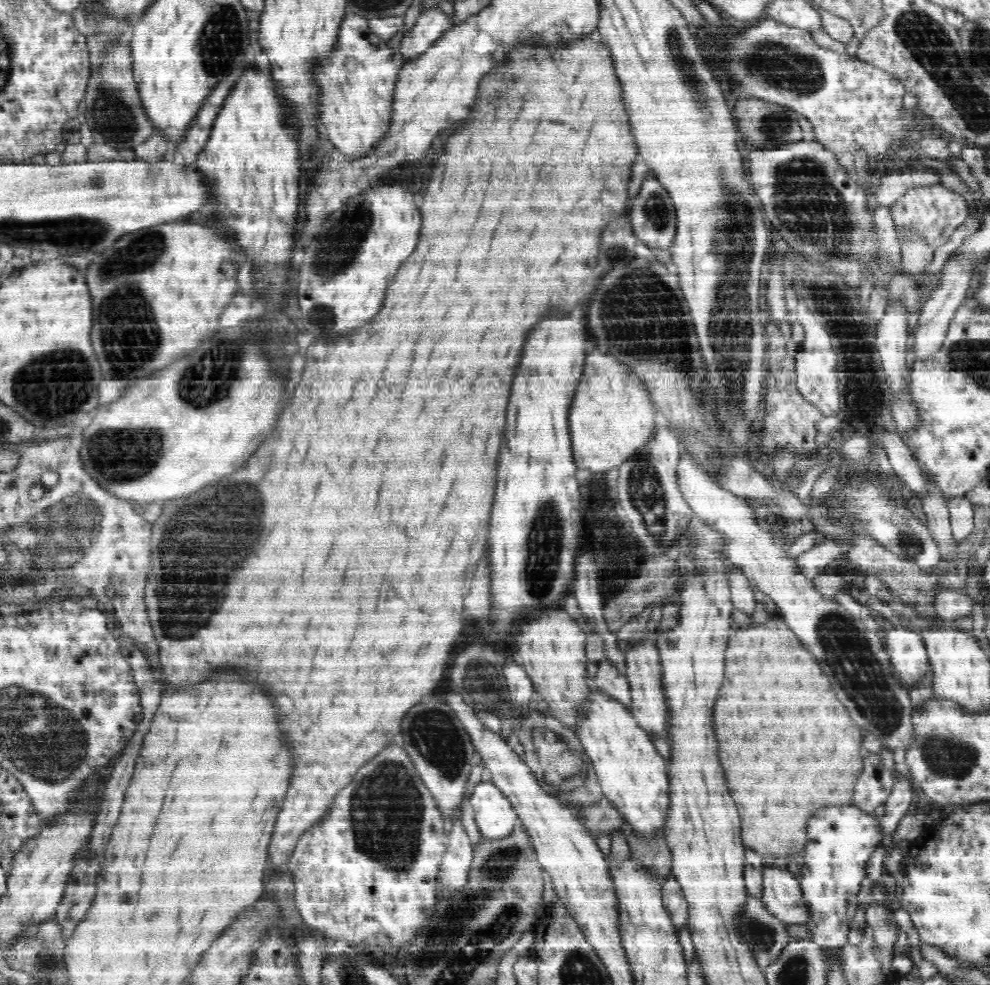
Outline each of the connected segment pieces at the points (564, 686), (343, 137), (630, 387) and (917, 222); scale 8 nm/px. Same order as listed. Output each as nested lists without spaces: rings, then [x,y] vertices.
[[[562,610],[550,612],[550,616],[540,616],[538,620],[526,620],[526,624],[522,624],[522,632],[518,632],[518,644],[514,644],[514,660],[528,672],[528,676],[536,684],[534,688],[540,694],[540,698],[548,702],[550,708],[546,713],[573,732],[581,706],[594,691],[590,680],[586,678],[586,639],[586,634],[580,630],[578,622]]]
[[[345,14],[338,31],[338,52],[334,52],[334,60],[322,68],[322,88],[326,88],[326,112],[322,112],[322,126],[326,128],[328,140],[338,148],[336,155],[347,162],[368,158],[374,148],[388,136],[392,128],[392,110],[397,78],[406,60],[393,48],[389,48],[386,39],[376,35],[367,26],[367,18]]]
[[[594,350],[584,362],[583,375],[570,406],[569,429],[573,438],[573,459],[577,468],[590,472],[617,470],[640,448],[648,445],[662,423],[650,398],[648,387],[642,388],[640,375],[612,356]]]
[[[938,184],[908,189],[889,207],[889,211],[898,238],[919,234],[930,248],[935,249],[944,246],[958,226],[966,222],[968,205],[962,195]]]

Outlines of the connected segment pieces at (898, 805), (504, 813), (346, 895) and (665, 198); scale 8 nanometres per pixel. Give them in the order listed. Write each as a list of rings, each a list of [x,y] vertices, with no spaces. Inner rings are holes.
[[[900,775],[900,778],[895,781],[895,786],[886,802],[886,812],[880,817],[882,825],[882,833],[894,833],[898,828],[901,819],[908,814],[912,797],[914,796],[912,781]]]
[[[482,781],[472,790],[469,809],[474,813],[475,822],[483,841],[501,840],[514,832],[521,821],[514,811],[509,798],[489,781]]]
[[[390,744],[384,748],[374,760],[370,760],[364,768],[358,770],[350,786],[346,786],[334,800],[330,814],[322,818],[316,826],[310,826],[295,845],[294,852],[291,852],[289,863],[285,867],[292,875],[295,886],[295,905],[302,917],[307,930],[318,930],[325,937],[332,938],[336,943],[344,941],[348,944],[360,944],[363,947],[391,949],[396,951],[406,947],[416,936],[418,928],[424,926],[424,922],[430,918],[430,912],[434,912],[436,904],[436,878],[439,876],[442,856],[446,852],[447,835],[444,830],[444,819],[442,812],[439,811],[431,791],[422,783],[418,772],[416,772],[412,759],[406,754],[405,747]]]
[[[650,171],[646,172],[641,186],[627,217],[633,233],[651,249],[670,248],[677,231],[670,195]]]

